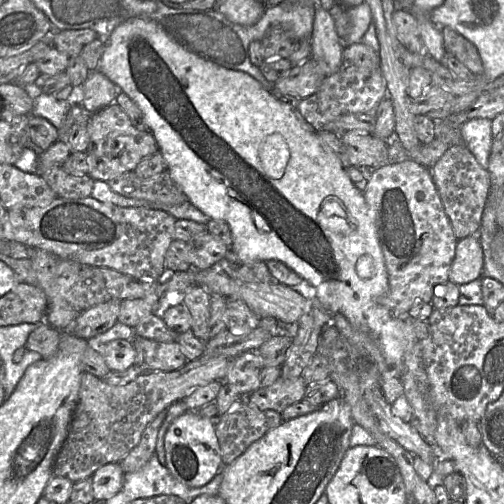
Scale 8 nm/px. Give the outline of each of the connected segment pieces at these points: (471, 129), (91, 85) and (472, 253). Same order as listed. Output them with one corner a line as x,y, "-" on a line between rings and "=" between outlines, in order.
475,118
461,126
464,144
485,169
489,164
492,148
492,120
=
98,70
90,71
82,85
82,106
90,113
112,104
119,94
118,87
=
477,236
458,240
452,261
449,280
456,285
466,284
482,278
484,252

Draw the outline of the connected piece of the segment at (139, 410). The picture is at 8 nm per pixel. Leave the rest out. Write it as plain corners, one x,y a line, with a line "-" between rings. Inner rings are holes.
202,355
175,371
144,371
129,383
118,386
82,373
78,404
67,437
54,461
52,475
76,483
91,477
105,464
120,462
138,444
147,425
161,411
200,386
214,380
223,381
231,360

